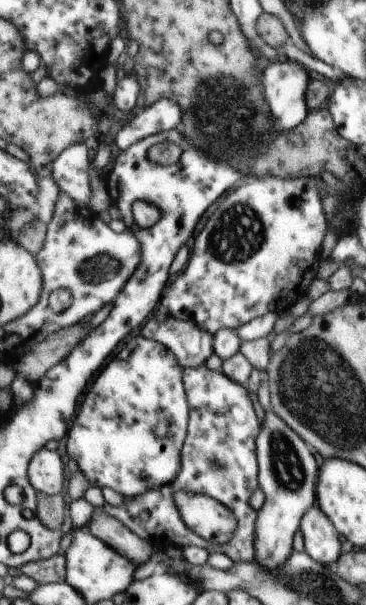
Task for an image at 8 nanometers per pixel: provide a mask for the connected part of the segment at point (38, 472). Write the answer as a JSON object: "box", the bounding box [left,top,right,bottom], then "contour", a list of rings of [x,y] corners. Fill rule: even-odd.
{"box":[29,448,64,495],"contour":[[[41,448],[32,458],[29,479],[37,491],[55,495],[64,490],[64,460],[60,464],[58,452]]]}

